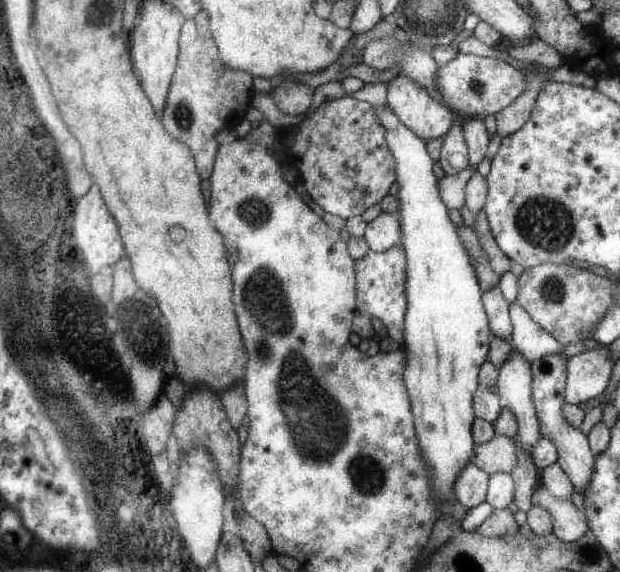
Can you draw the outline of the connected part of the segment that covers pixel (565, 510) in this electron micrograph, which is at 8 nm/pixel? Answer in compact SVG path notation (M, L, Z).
M539 482L535 488L531 496L531 506L543 506L553 516L552 533L564 543L573 544L587 534L589 528L585 513L571 499L555 498L545 484Z

